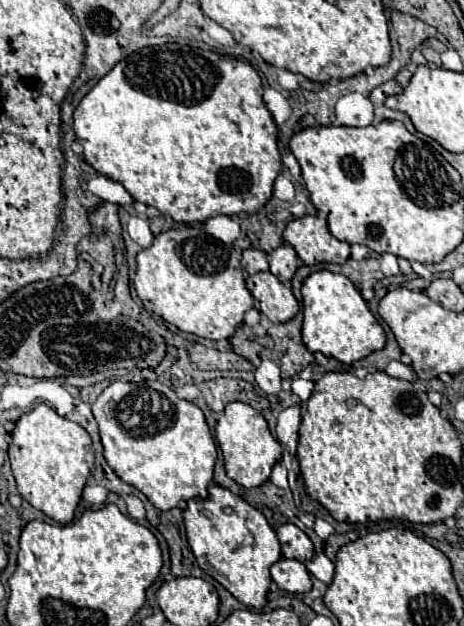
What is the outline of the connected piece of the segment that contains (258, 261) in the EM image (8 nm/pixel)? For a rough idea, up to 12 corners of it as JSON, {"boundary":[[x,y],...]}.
{"boundary":[[260,249],[242,253],[242,267],[252,275],[268,271],[268,257]]}

